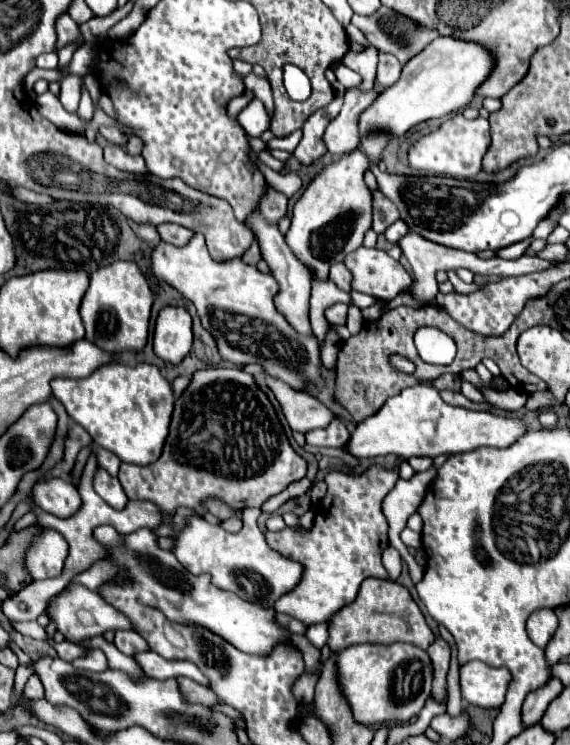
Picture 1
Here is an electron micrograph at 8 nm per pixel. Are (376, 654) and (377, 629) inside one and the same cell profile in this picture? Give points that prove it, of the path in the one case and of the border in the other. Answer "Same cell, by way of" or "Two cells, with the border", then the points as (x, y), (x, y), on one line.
Two cells, with the border (336, 655), (345, 648), (364, 643), (378, 645), (410, 643), (410, 645), (415, 645), (427, 651)

